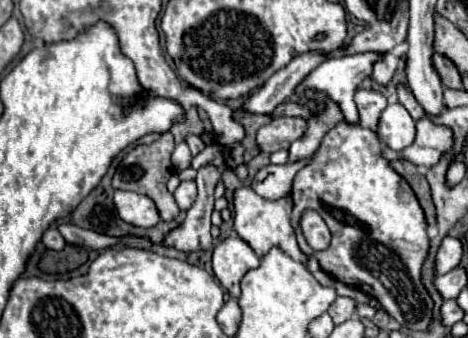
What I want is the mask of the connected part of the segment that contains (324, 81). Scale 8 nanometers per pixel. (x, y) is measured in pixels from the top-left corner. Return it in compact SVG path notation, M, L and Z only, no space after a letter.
M366 52L366 54L350 54L346 58L330 58L330 60L322 62L316 70L312 70L312 74L296 88L296 94L300 96L306 88L316 88L318 92L324 92L326 96L330 96L342 108L346 122L358 122L354 92L360 86L360 82L372 74L374 62L378 62L382 58L384 58L384 52Z

